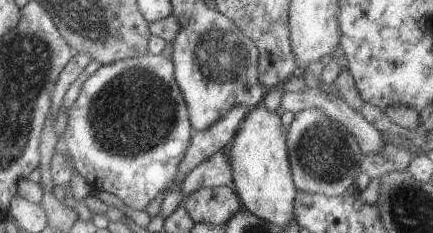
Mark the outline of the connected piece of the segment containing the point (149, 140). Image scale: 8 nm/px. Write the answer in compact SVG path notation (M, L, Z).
M148 51L138 58L103 64L89 76L69 114L65 140L76 169L89 181L92 189L108 191L130 208L145 210L145 206L161 191L176 184L179 164L185 157L195 130L171 60Z

